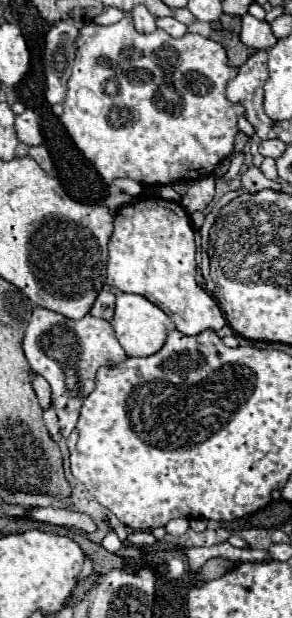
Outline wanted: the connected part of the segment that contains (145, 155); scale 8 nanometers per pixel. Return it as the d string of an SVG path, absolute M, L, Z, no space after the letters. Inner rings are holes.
M124 17L108 27L86 25L76 39L76 61L68 79L60 121L108 185L120 177L134 179L140 185L194 181L210 175L234 149L234 137L238 133L236 121L244 115L244 109L228 101L226 85L236 75L238 69L228 65L224 47L202 35L186 33L174 39L162 29L144 35L134 29L132 17Z

